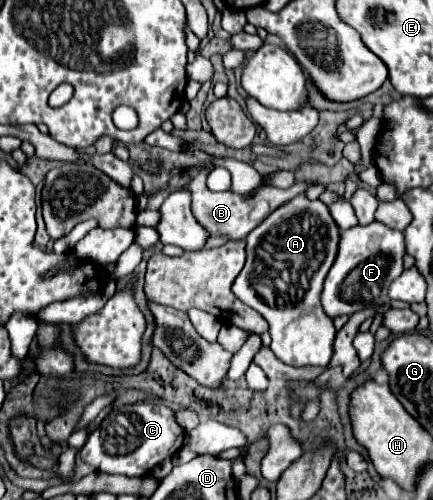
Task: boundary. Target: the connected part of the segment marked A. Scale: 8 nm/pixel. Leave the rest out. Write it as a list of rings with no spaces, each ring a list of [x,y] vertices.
[[[304,192],[292,198],[290,202],[286,202],[282,208],[276,208],[246,238],[248,258],[246,258],[244,270],[238,274],[236,282],[232,284],[232,292],[268,320],[270,336],[272,336],[270,348],[286,364],[326,366],[332,358],[332,342],[334,342],[336,328],[332,320],[328,318],[328,314],[324,314],[324,308],[320,302],[320,290],[328,270],[332,268],[332,262],[336,260],[338,242],[340,242],[340,230],[336,222],[332,220],[328,206],[322,200],[308,200]]]

